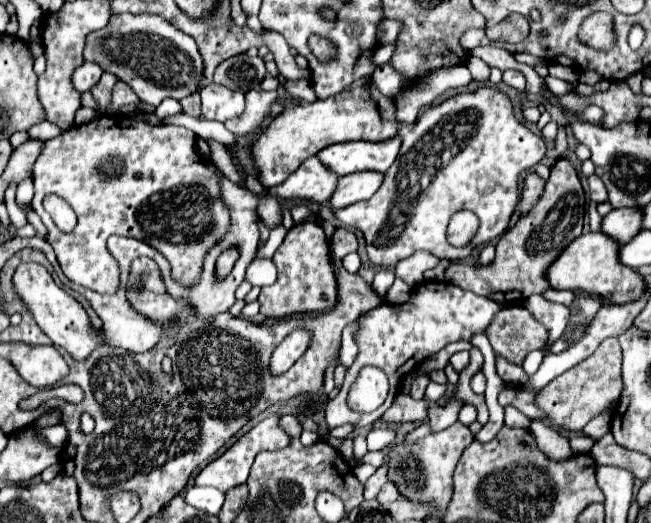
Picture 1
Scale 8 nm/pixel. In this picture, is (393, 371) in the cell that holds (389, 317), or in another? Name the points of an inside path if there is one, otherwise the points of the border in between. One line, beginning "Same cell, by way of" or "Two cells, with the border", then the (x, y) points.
Same cell, by way of (399, 338), (395, 353)

